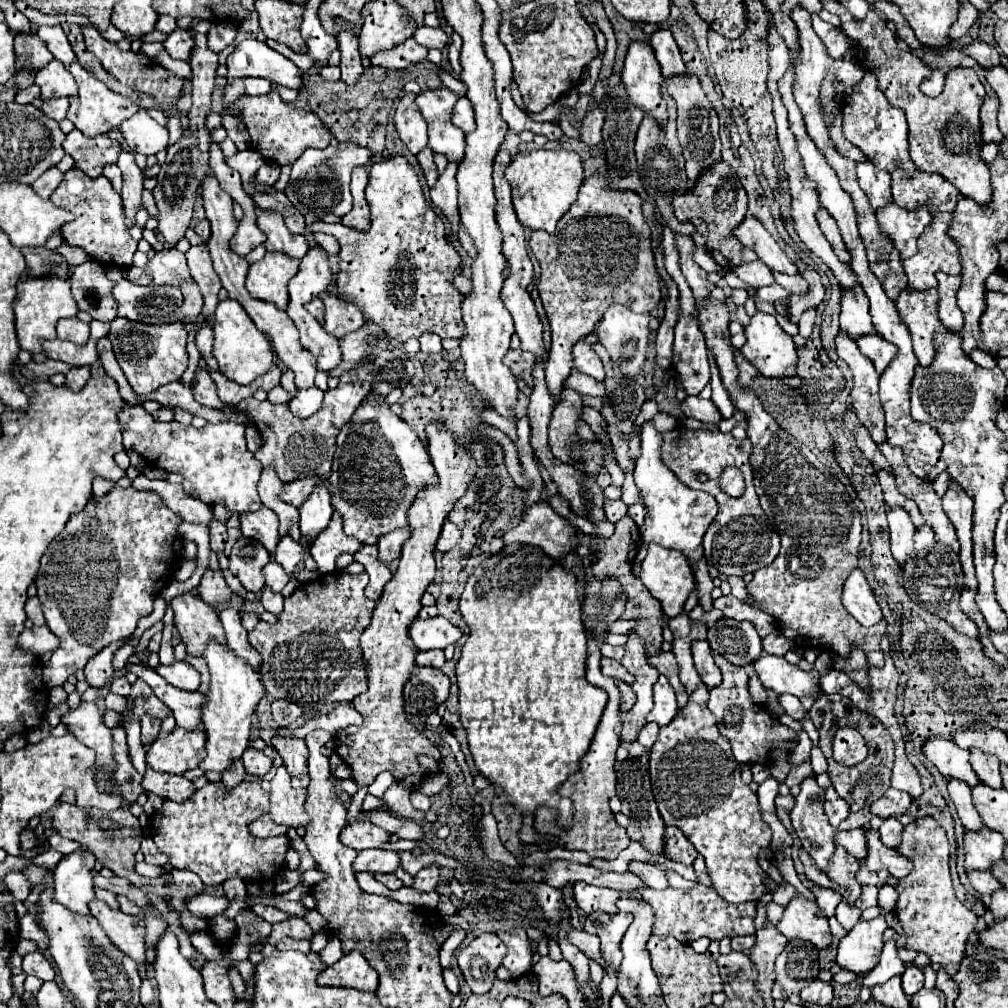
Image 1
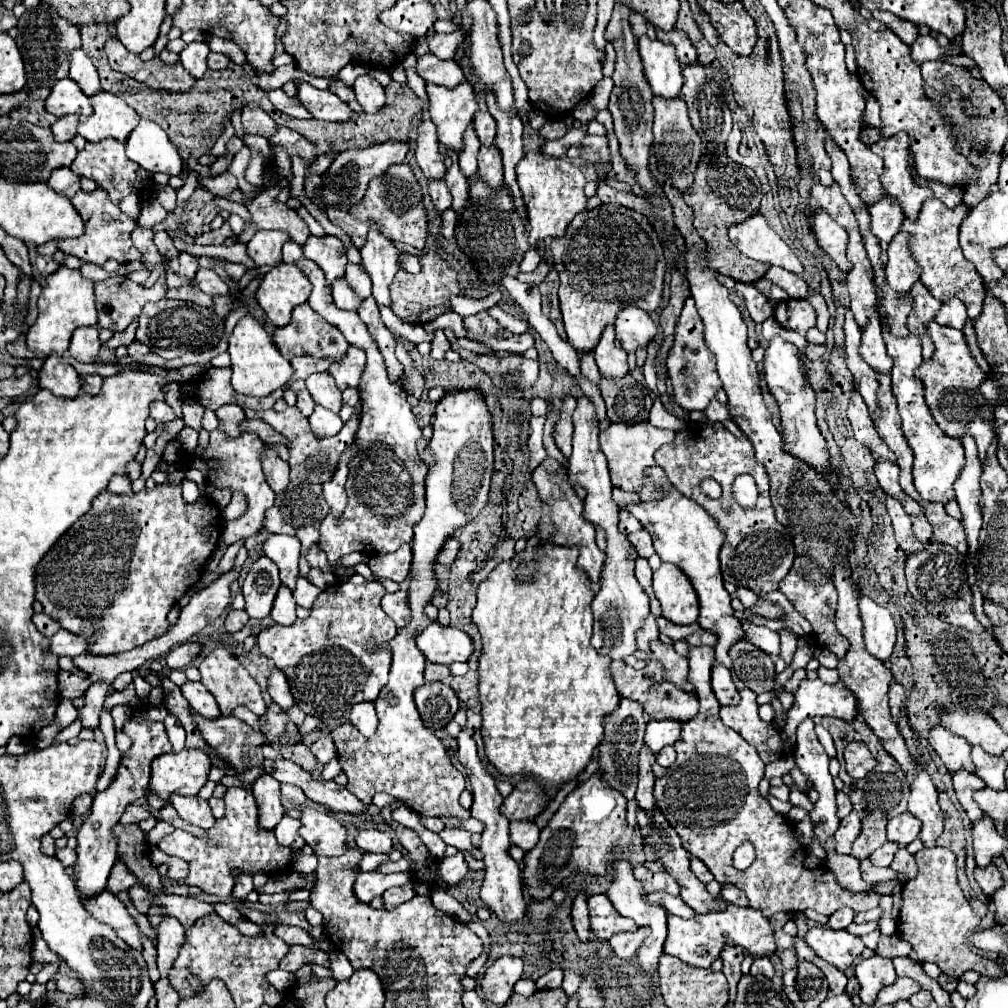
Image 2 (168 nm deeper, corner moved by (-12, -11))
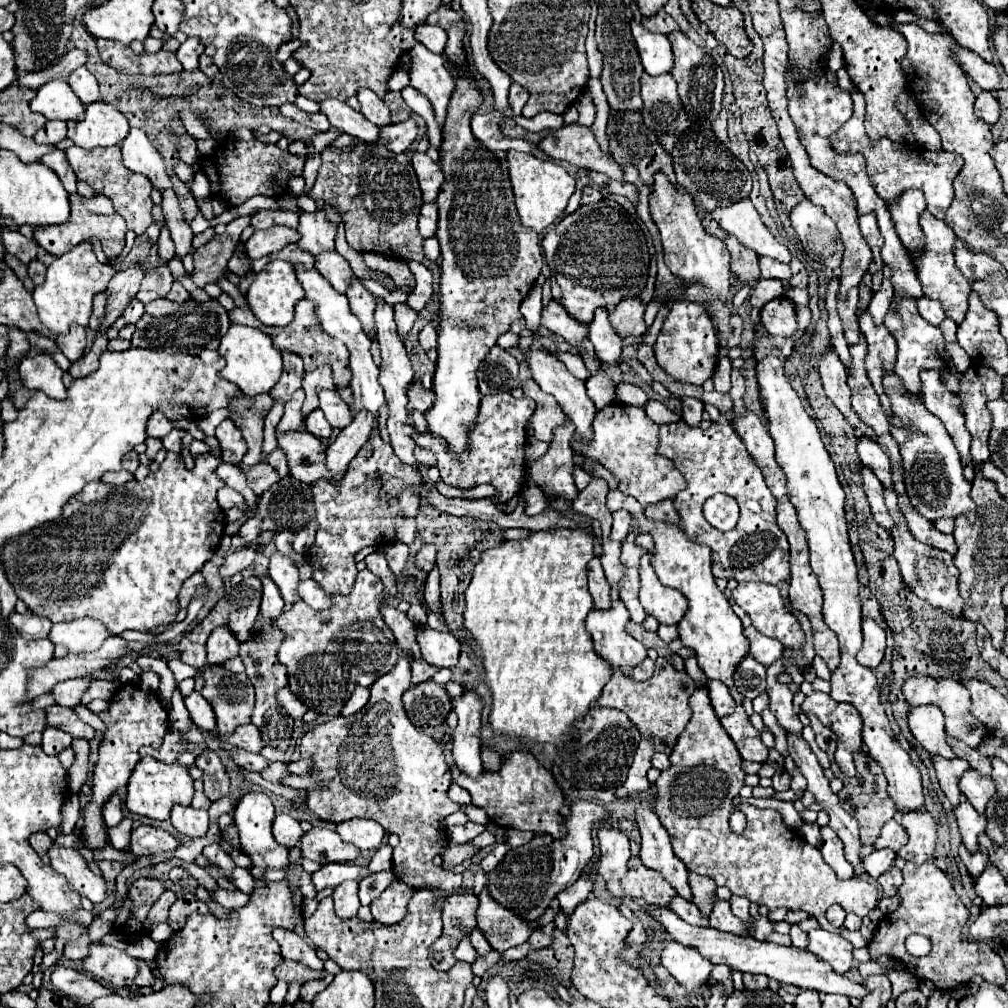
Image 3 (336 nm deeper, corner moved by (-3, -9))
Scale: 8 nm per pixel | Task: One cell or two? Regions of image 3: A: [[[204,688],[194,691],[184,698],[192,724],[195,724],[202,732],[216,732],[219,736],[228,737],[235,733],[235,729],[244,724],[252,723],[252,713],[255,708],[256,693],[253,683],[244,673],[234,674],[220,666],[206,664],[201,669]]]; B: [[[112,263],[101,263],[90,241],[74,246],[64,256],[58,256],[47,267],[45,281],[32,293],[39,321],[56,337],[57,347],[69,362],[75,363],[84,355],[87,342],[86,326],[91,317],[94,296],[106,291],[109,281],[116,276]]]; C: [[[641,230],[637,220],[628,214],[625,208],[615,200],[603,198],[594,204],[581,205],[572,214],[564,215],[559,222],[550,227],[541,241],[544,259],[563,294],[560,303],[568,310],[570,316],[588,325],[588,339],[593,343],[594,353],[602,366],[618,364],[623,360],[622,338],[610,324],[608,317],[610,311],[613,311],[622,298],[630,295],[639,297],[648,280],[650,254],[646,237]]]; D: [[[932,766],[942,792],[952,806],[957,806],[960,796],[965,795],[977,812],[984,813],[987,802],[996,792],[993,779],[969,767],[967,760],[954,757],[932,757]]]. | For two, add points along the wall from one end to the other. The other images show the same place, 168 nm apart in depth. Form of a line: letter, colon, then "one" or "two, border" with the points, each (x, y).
A: two, border (200, 691), (200, 694), (214, 711), (215, 731)
B: two, border (84, 327), (79, 324), (72, 324), (65, 333), (55, 336)
C: two, border (609, 311), (604, 307), (598, 307), (587, 324)
D: two, border (969, 768), (958, 778), (957, 785), (962, 794)

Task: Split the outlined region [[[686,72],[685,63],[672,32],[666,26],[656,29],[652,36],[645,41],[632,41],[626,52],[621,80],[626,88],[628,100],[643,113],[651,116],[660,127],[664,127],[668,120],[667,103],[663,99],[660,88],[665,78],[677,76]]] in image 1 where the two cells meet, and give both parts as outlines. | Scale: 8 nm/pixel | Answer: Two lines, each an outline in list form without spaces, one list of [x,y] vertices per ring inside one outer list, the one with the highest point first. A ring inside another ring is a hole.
[[[666,26],[656,29],[648,37],[651,48],[660,64],[664,78],[670,78],[686,72],[685,63],[672,32]]]
[[[648,40],[630,43],[620,75],[631,104],[664,127],[668,111],[660,88],[665,78]]]

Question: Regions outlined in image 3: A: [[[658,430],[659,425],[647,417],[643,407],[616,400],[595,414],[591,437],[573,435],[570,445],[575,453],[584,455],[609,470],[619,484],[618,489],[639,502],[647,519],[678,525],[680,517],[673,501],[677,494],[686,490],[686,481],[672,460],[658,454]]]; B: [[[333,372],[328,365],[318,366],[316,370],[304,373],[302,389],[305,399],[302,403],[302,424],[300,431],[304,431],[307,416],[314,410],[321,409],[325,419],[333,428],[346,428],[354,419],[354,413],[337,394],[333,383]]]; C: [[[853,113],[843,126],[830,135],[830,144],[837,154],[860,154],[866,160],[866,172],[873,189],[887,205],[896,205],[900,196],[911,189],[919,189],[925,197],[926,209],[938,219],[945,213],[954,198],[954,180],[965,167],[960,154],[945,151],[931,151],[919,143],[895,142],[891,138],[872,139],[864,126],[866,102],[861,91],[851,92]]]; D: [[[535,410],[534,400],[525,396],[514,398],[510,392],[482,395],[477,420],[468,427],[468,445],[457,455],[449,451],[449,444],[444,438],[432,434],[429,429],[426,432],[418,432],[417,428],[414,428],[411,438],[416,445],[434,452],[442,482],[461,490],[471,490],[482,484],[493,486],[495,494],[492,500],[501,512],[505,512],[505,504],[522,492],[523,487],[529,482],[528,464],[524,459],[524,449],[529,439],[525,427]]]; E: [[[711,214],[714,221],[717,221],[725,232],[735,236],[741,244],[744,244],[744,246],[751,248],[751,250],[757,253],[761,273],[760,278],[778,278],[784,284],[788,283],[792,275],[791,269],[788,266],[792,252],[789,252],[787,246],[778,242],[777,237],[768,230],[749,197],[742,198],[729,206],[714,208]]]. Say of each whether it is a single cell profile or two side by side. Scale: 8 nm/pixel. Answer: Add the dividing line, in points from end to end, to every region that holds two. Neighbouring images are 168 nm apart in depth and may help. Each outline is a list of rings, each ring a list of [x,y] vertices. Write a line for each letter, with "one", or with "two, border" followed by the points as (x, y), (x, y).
A: two, border (672, 501), (663, 500), (644, 509)
B: two, border (335, 389), (322, 388), (317, 393), (320, 408)
C: one
D: one
E: two, border (758, 256), (774, 257), (787, 265)

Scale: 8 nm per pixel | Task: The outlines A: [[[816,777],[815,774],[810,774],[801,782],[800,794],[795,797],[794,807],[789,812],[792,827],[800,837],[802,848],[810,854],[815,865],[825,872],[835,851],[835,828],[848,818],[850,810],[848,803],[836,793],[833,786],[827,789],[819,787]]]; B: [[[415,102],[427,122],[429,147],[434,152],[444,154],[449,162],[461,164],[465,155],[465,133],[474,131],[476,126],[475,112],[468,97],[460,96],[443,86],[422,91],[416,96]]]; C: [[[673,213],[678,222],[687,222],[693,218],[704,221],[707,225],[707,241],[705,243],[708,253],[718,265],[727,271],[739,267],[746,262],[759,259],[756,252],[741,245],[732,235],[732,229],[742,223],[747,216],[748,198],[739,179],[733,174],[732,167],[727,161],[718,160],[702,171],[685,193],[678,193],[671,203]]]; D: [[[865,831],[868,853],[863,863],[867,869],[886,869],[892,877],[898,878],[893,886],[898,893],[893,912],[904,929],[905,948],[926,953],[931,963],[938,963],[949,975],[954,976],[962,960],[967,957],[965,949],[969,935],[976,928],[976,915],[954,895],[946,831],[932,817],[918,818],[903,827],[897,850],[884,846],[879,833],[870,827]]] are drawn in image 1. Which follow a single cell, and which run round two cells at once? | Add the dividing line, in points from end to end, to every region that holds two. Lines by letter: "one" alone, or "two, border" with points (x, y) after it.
A: two, border (825, 789), (822, 806), (823, 812), (828, 821), (835, 827)
B: two, border (460, 96), (453, 105), (450, 119), (464, 133)
C: one
D: two, border (897, 849), (911, 864), (910, 869), (905, 875), (898, 878)

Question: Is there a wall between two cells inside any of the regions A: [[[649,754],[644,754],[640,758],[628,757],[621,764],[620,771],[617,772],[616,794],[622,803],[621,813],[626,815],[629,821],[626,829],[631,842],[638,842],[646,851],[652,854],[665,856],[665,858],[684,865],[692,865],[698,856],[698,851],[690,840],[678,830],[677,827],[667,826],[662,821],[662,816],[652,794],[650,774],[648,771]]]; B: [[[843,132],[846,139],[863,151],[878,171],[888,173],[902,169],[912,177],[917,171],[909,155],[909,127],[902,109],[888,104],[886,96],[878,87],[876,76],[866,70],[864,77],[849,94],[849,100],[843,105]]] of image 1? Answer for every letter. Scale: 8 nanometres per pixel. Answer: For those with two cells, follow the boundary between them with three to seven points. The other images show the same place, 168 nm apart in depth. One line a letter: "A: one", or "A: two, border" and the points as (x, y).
A: two, border (666, 825), (664, 827), (664, 842), (662, 844), (662, 852), (664, 854)
B: one

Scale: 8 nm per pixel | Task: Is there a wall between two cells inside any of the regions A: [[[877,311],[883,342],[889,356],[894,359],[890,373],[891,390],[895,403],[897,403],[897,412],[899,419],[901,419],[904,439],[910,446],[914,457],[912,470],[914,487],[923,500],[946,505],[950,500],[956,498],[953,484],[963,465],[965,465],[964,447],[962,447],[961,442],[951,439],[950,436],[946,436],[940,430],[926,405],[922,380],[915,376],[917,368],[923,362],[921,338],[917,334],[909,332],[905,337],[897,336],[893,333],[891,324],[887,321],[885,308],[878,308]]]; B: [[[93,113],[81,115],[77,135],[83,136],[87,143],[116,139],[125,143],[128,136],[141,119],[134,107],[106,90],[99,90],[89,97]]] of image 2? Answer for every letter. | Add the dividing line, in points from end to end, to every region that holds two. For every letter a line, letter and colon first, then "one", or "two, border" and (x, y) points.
A: one
B: one

